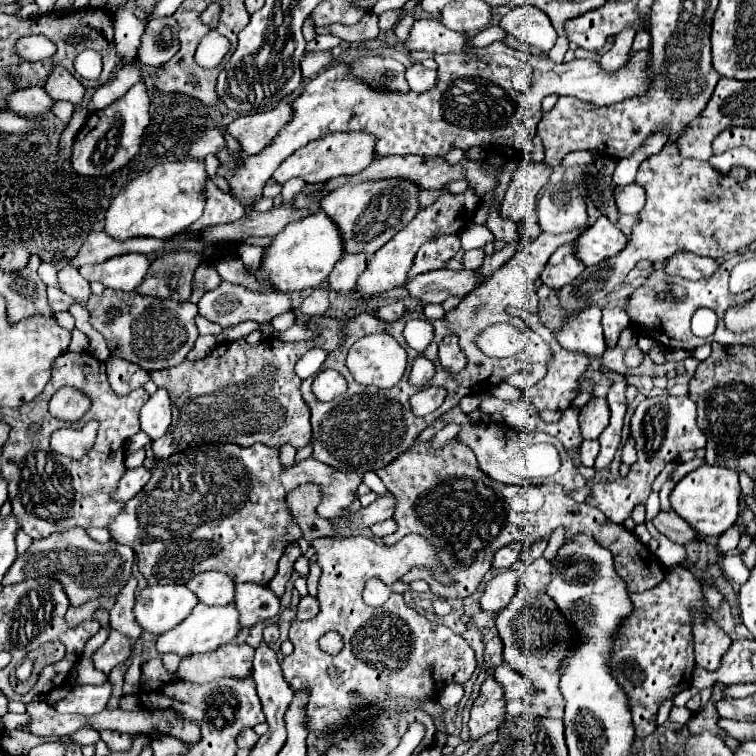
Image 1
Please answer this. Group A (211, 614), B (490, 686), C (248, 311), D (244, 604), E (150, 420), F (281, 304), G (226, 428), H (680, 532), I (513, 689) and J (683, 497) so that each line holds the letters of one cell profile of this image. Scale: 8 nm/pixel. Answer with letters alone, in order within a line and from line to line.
A
B
C F
D
E
G
H
I
J

